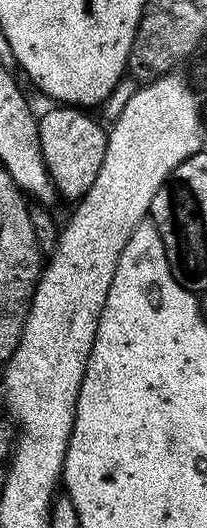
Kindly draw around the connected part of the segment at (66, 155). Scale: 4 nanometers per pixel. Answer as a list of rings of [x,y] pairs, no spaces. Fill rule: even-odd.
[[[71,105],[52,106],[38,118],[39,145],[42,146],[43,160],[47,172],[54,182],[59,197],[75,202],[89,192],[98,171],[102,168],[108,145],[107,131],[87,111]]]

